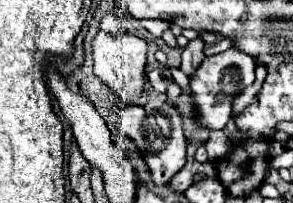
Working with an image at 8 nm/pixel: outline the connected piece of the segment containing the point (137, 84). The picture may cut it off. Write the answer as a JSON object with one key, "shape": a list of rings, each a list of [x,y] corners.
{"shape":[[[100,30],[92,42],[92,54],[94,54],[94,74],[112,88],[122,100],[122,104],[134,104],[134,100],[144,90],[144,66],[146,66],[146,40],[140,40],[138,36],[130,32],[104,32]]]}

